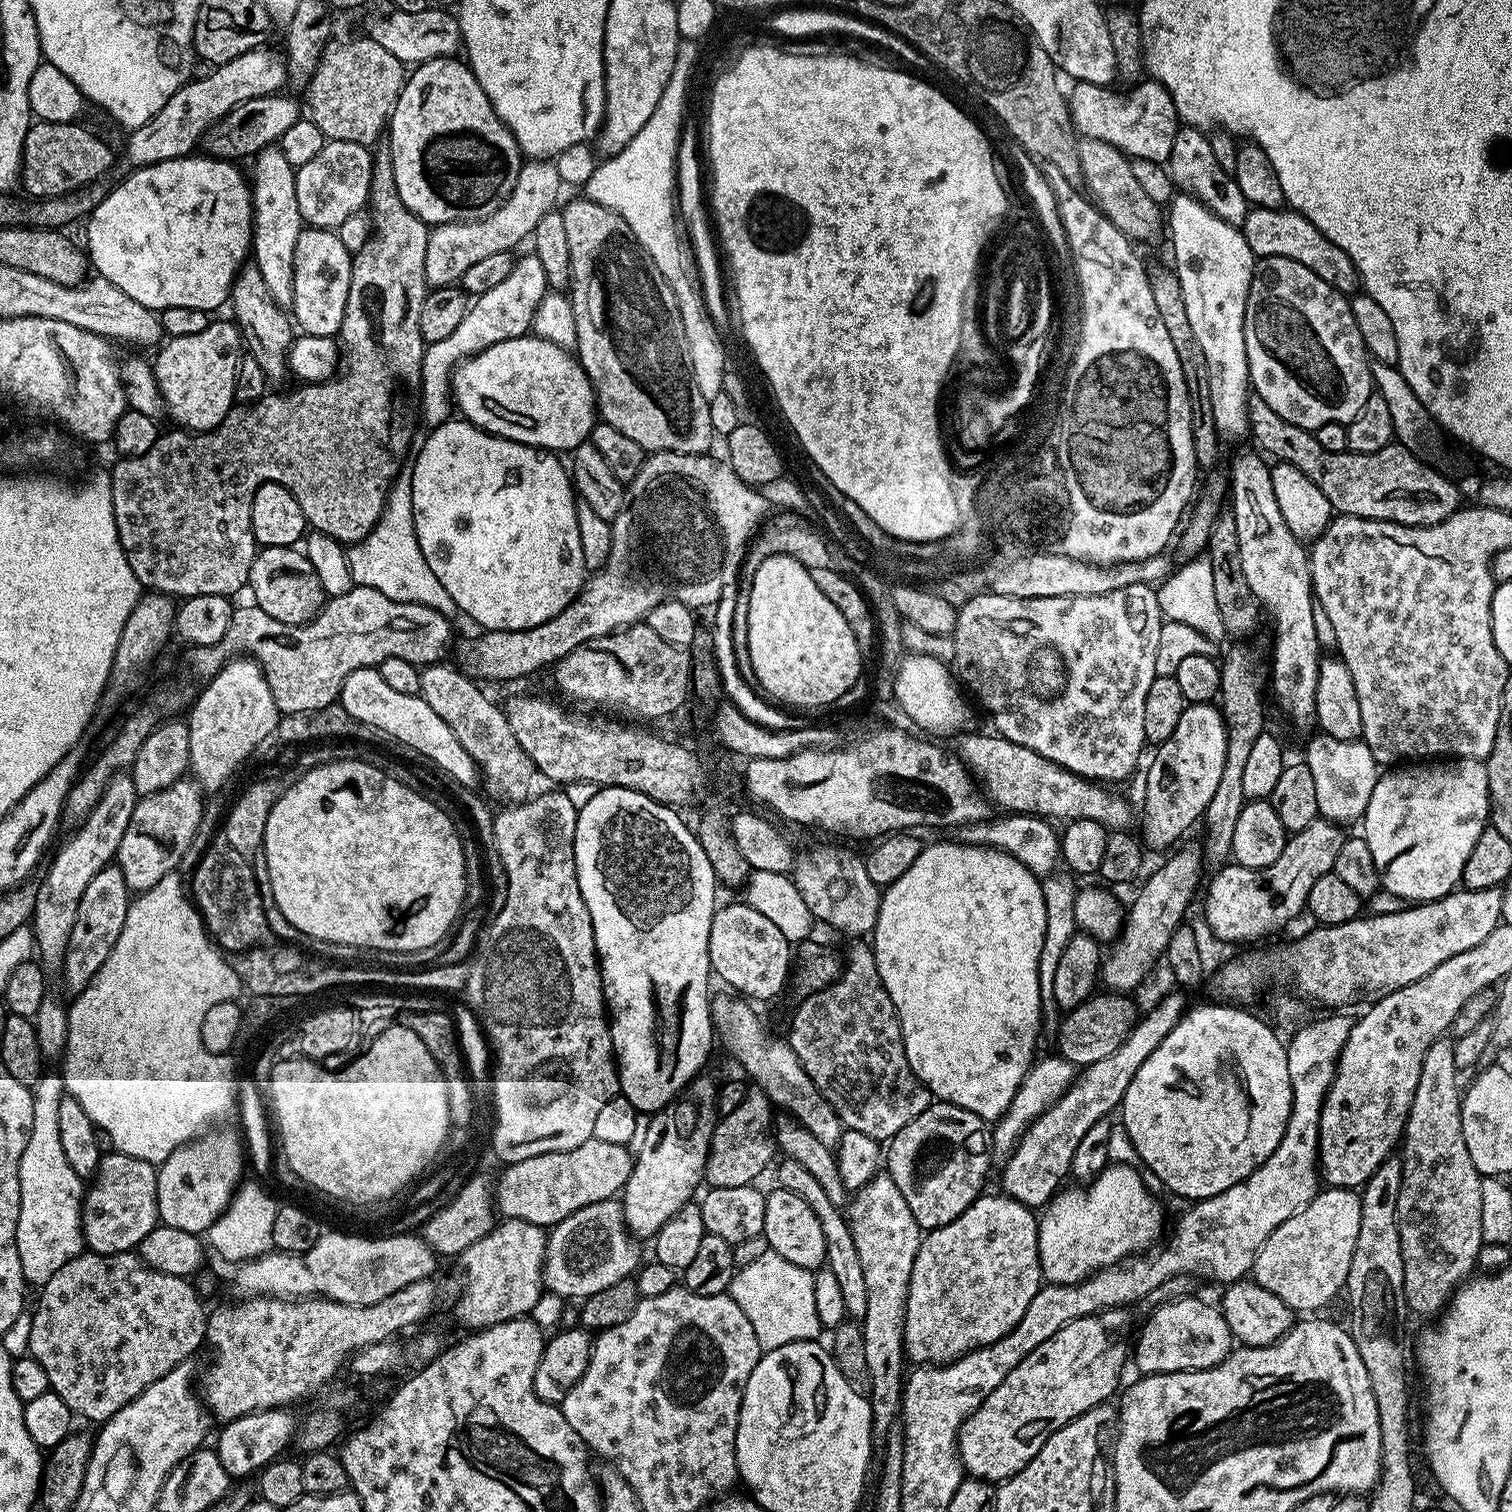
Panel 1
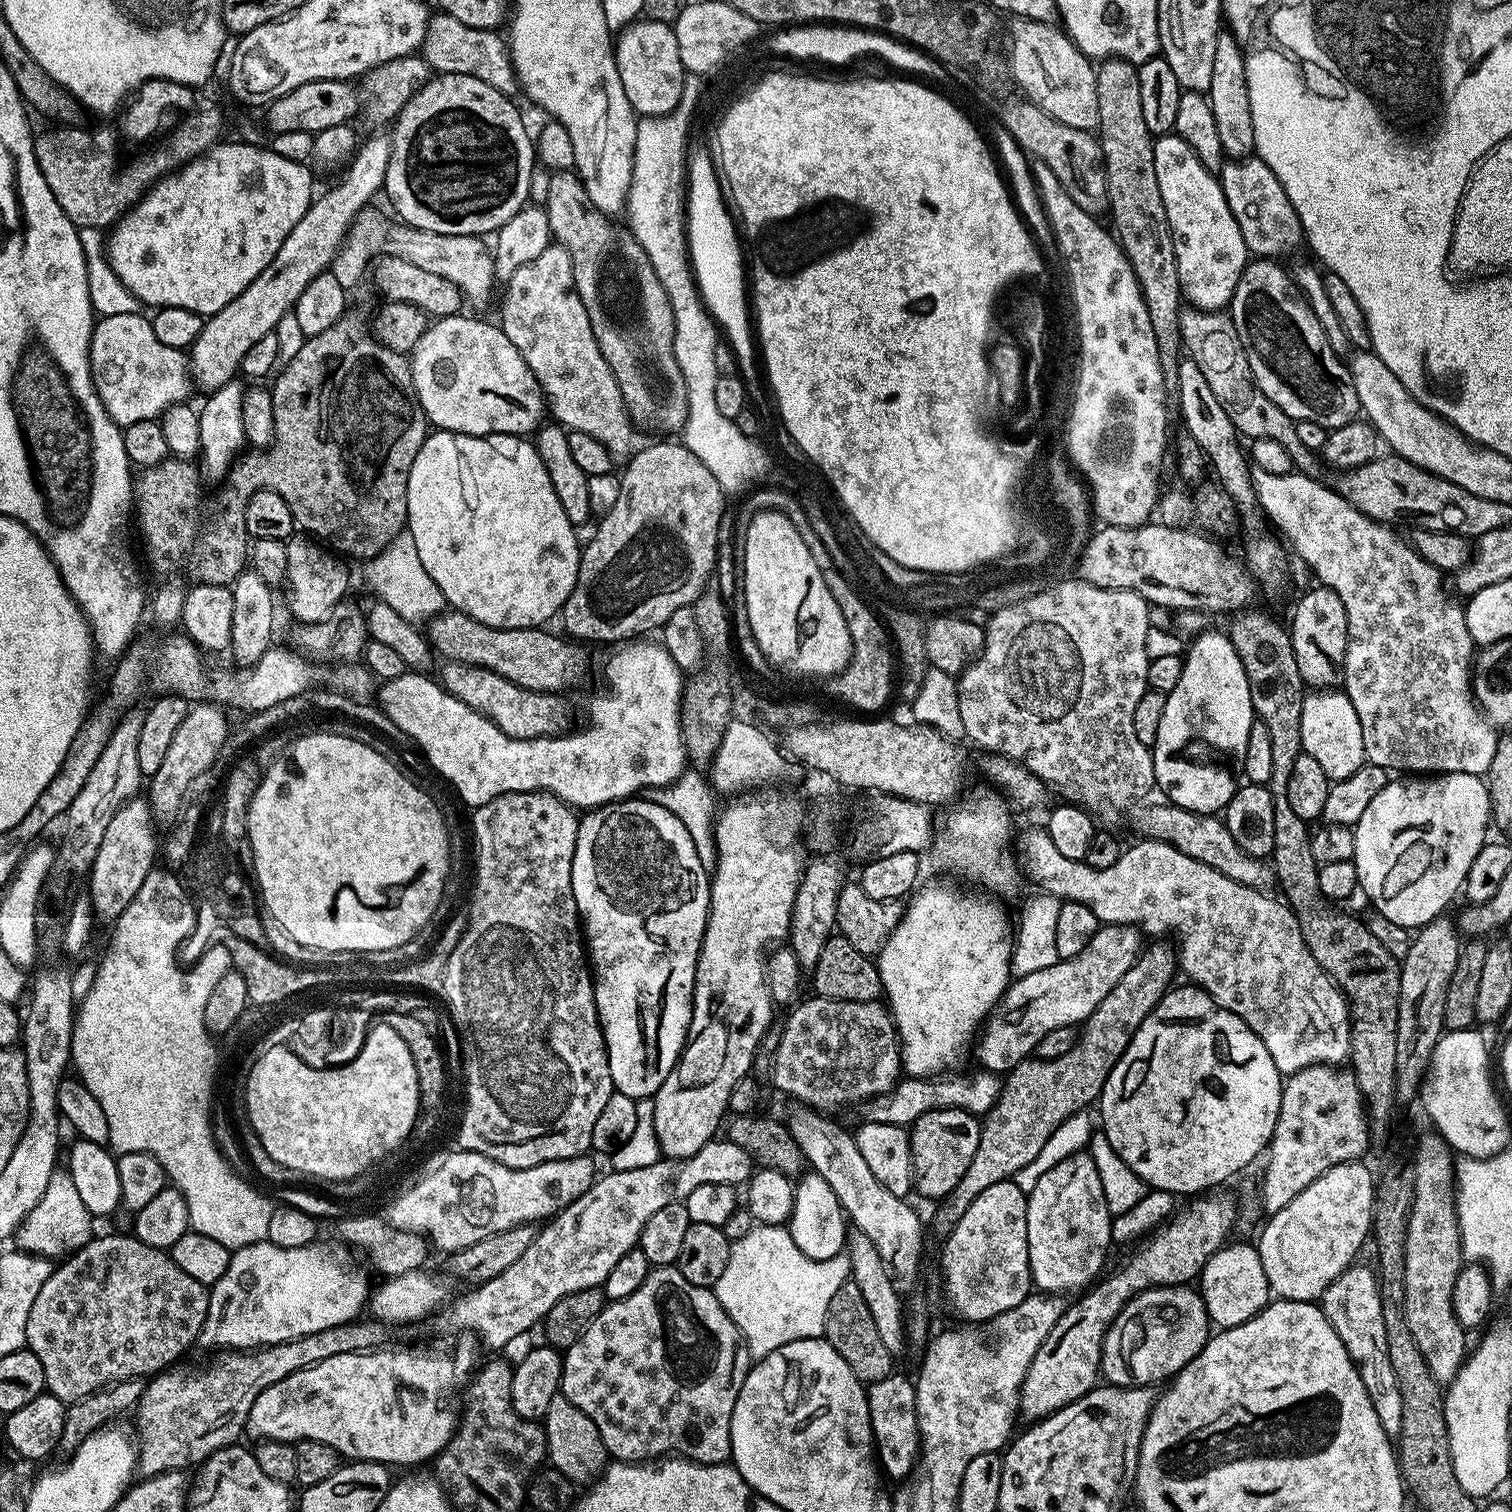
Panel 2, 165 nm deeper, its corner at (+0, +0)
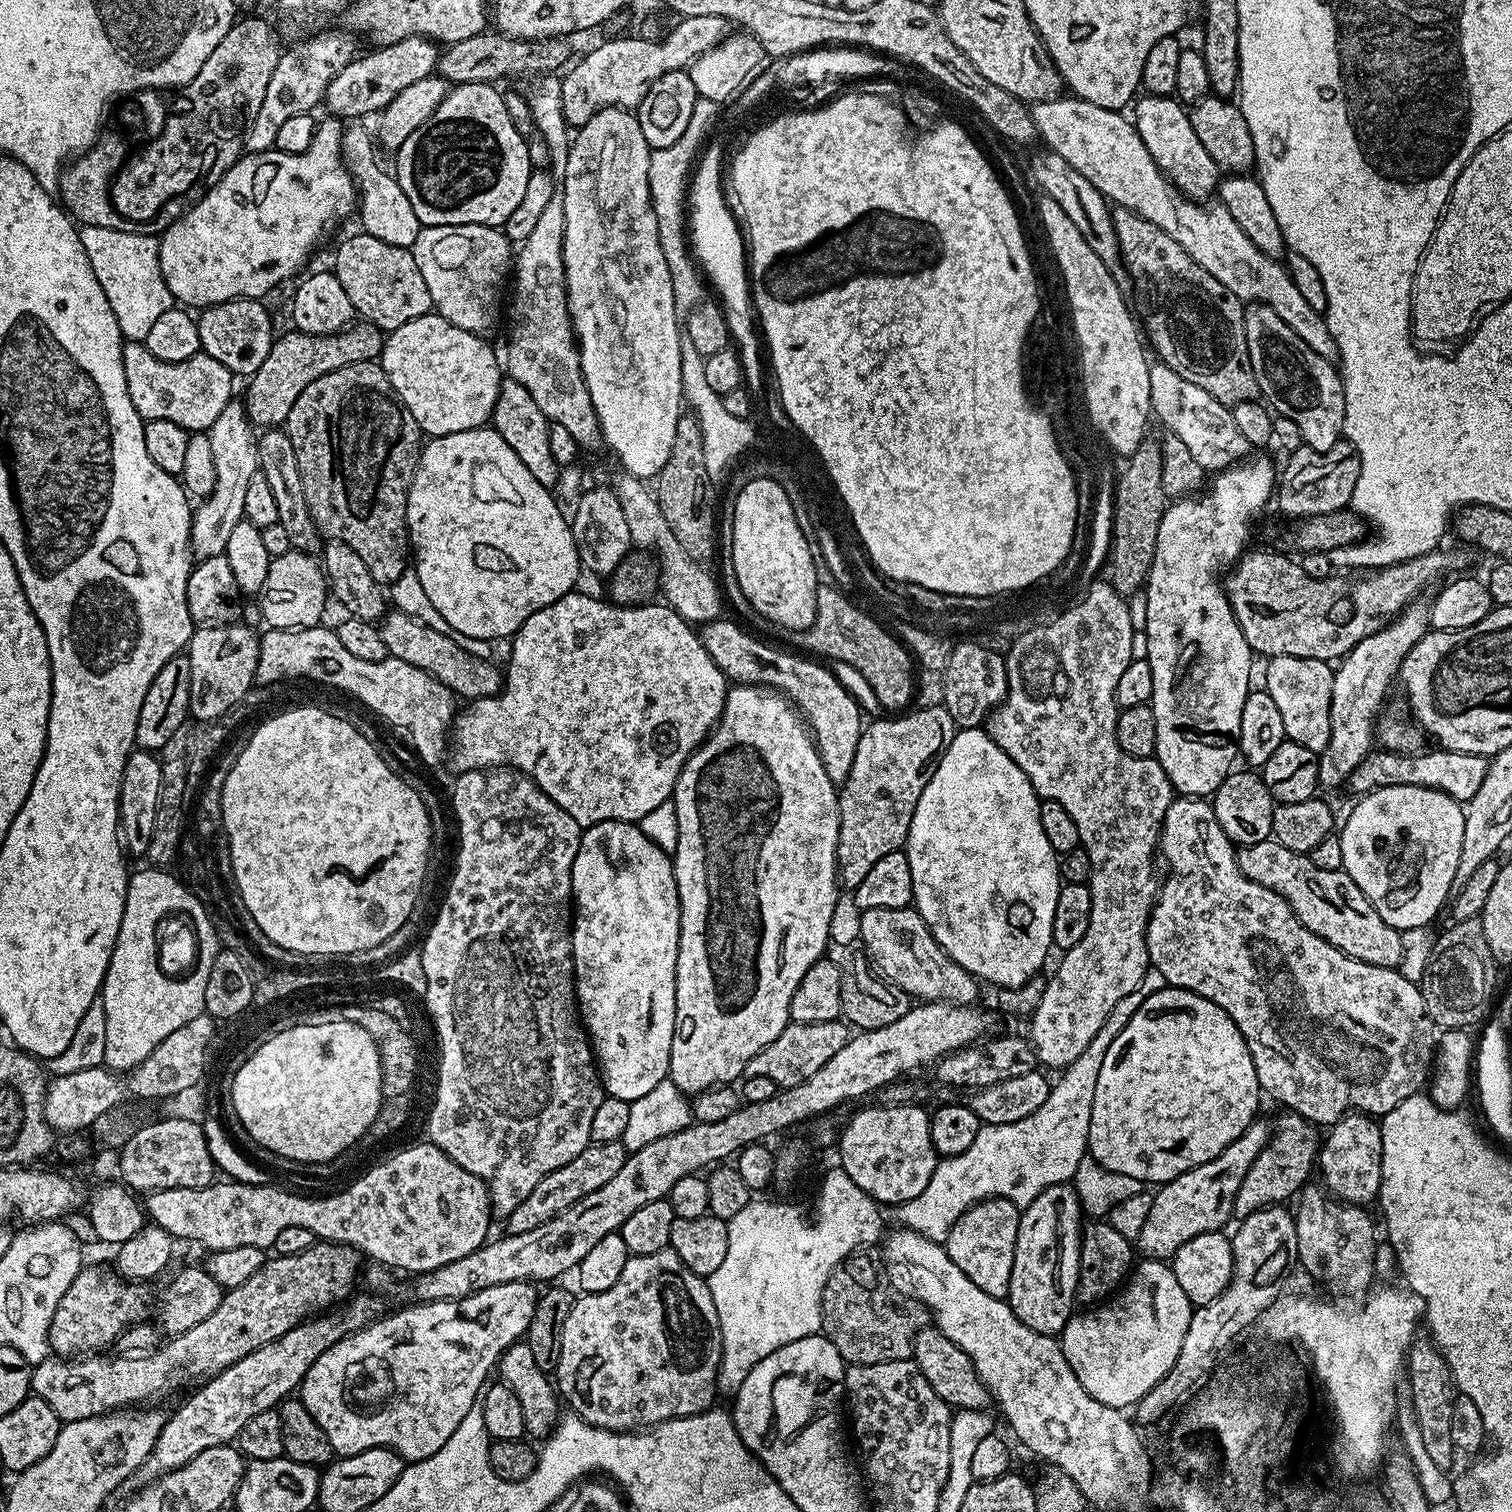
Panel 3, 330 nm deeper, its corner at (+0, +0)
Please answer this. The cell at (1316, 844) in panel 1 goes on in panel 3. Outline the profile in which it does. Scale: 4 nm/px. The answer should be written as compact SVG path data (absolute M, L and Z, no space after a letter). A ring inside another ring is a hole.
M1373 750L1348 776L1347 787L1352 787L1356 794L1363 794L1373 792L1375 788L1382 788L1386 784L1390 786L1426 786L1434 790L1442 790L1446 794L1450 794L1450 798L1461 802L1470 801L1474 798L1474 794L1478 794L1478 786L1482 786L1482 780L1488 773L1489 757L1447 750L1428 751L1409 754Z

